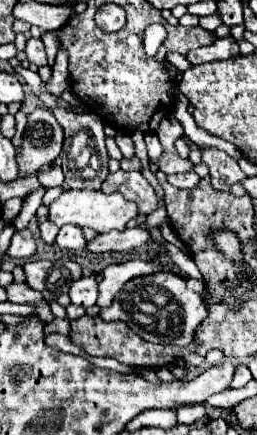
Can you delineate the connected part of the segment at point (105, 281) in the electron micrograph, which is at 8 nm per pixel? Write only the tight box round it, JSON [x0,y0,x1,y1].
[97,259,163,307]

